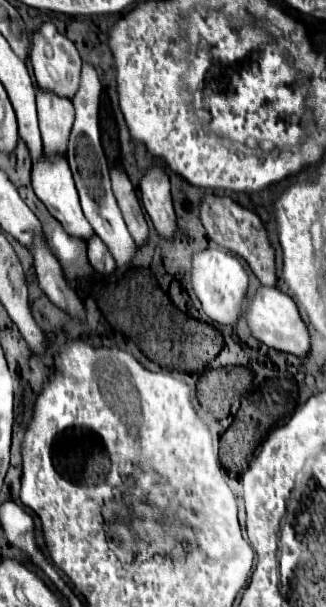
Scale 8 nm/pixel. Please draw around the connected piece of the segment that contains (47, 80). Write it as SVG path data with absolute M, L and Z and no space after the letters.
M44 21L38 25L38 29L34 31L32 35L32 47L30 47L30 63L32 63L32 69L34 69L34 77L36 77L36 83L42 87L42 89L48 89L48 91L54 91L62 97L70 97L76 93L78 89L78 77L80 77L80 65L82 65L82 59L74 47L74 43L64 37L56 25L52 21Z

